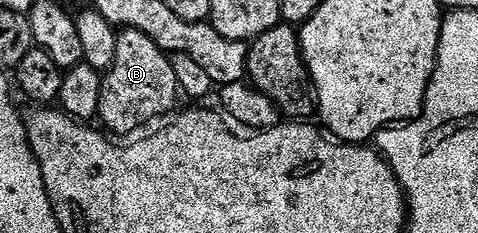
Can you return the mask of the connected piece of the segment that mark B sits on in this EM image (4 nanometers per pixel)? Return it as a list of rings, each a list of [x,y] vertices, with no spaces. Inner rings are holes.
[[[122,30],[117,39],[117,55],[113,55],[111,68],[103,77],[98,115],[98,120],[103,121],[102,128],[112,134],[131,133],[154,117],[165,116],[180,97],[181,90],[177,75],[173,75],[171,57],[141,31]]]

